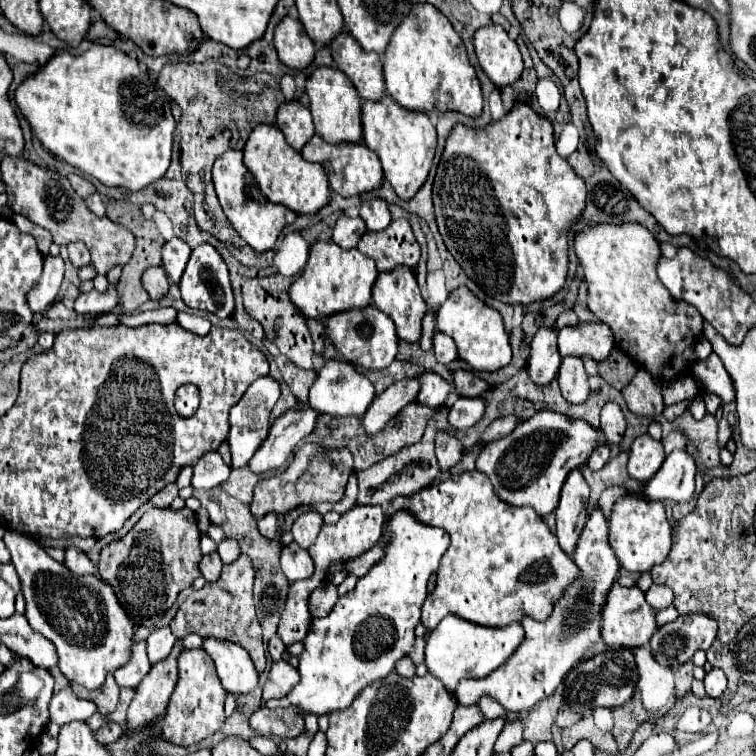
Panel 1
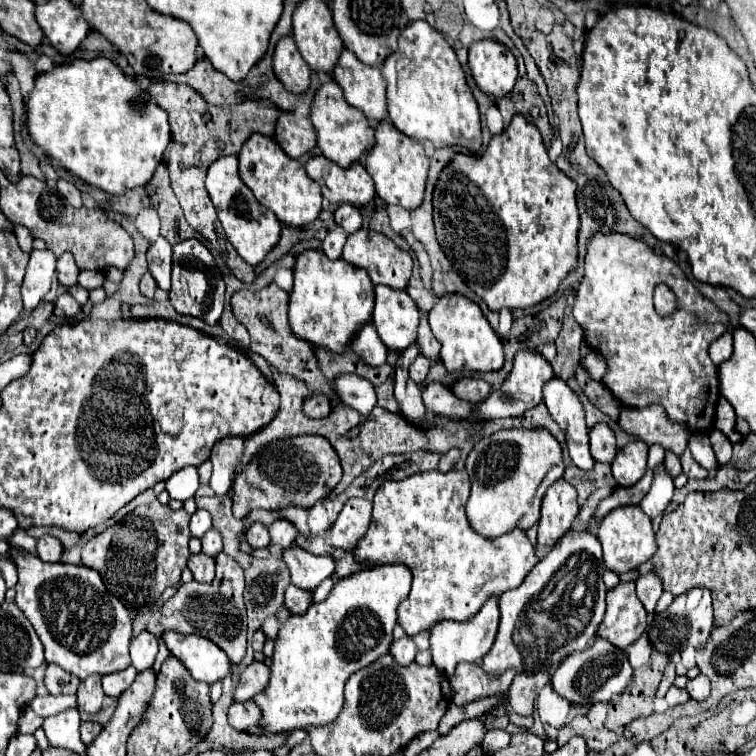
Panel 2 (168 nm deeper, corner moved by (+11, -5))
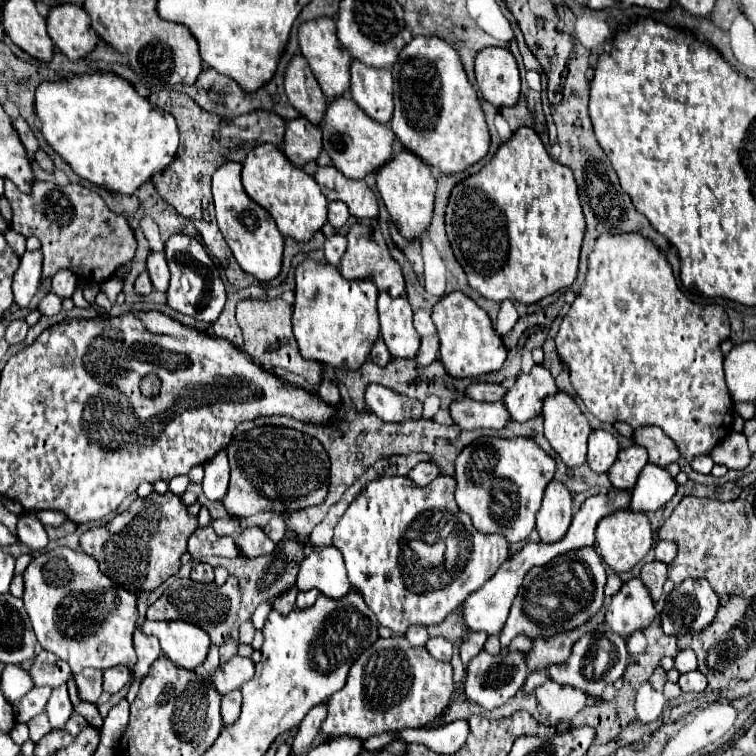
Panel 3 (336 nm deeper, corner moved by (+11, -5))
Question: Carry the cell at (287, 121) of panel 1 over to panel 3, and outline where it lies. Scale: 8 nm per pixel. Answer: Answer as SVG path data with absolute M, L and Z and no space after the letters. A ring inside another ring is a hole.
M306 117L288 121L282 149L296 167L304 167L304 163L314 161L322 151L320 127L312 125Z

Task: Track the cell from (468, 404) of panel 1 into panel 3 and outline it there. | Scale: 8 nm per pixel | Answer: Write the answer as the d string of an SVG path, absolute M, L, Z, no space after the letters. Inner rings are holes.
M534 365L530 373L520 373L512 389L506 391L502 403L512 421L528 421L542 413L544 397L554 395L556 383L544 365Z

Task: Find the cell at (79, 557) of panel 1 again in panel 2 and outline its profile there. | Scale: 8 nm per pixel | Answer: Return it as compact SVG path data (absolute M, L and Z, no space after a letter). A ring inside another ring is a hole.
M42 535L42 537L36 541L36 551L38 551L38 557L40 557L42 561L58 563L58 561L60 561L60 555L62 555L62 543L60 543L56 537Z

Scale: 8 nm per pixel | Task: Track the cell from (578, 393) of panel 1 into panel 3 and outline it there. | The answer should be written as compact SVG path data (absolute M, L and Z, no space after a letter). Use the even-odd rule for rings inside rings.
M558 391L544 399L544 435L568 467L586 463L586 441L590 425L576 401Z

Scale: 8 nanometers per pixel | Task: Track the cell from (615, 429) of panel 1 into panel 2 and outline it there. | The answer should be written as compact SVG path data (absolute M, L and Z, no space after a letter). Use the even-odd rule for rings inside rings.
M598 423L590 429L590 453L594 461L612 463L616 455L616 437L606 423Z

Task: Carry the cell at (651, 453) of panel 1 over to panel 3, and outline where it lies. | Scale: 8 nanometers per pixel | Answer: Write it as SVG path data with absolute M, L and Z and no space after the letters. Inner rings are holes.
M630 445L626 449L620 449L618 459L608 471L612 485L616 489L632 489L646 463L648 463L648 451L644 447Z

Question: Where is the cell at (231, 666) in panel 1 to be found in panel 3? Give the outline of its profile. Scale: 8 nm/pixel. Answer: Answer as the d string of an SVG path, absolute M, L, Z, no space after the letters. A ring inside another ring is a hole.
M146 621L142 631L158 637L164 655L186 671L194 671L198 665L202 665L212 645L200 627L184 621Z

